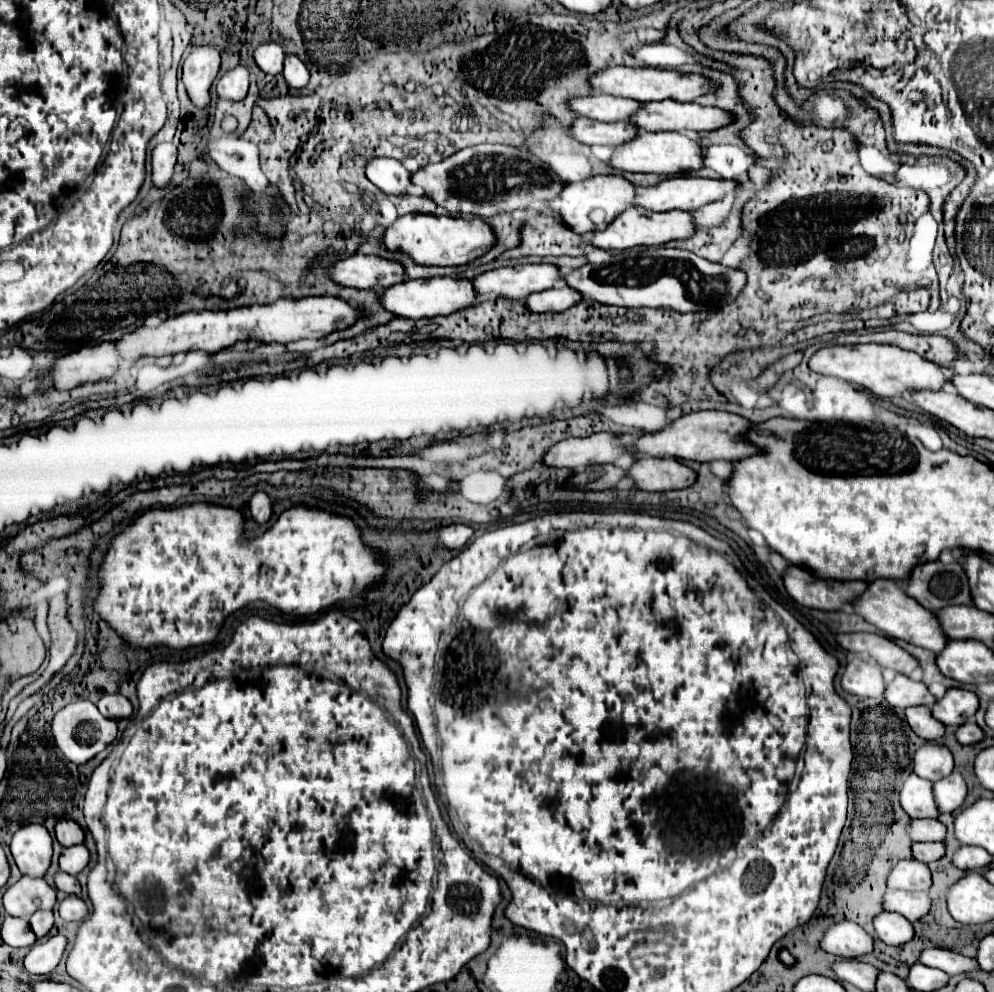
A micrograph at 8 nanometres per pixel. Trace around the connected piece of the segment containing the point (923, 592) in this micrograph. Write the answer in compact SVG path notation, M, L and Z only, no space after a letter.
M924 562L912 568L904 592L926 610L940 610L952 604L970 604L968 580L958 562Z

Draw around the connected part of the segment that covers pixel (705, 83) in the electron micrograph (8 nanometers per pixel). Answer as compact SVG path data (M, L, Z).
M614 66L600 70L588 76L588 86L594 94L612 94L622 98L632 98L638 102L650 100L676 100L676 102L694 102L698 96L714 92L714 84L698 74L678 74L672 70L658 70L658 68L628 68L628 66Z

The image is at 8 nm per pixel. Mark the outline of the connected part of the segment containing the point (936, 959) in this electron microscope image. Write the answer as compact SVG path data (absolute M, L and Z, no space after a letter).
M924 948L918 954L918 962L922 962L924 966L930 966L930 968L944 970L950 976L966 974L966 972L978 968L974 958L960 956L960 954L956 954L952 950L946 950L946 948Z

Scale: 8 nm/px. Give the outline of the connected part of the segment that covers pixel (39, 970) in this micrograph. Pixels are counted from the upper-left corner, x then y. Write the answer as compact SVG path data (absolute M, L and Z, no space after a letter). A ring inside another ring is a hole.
M50 936L48 940L40 940L26 954L24 968L30 974L50 974L58 966L64 948L66 948L64 936Z

